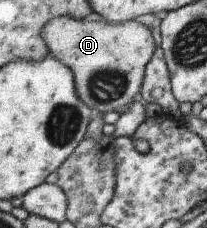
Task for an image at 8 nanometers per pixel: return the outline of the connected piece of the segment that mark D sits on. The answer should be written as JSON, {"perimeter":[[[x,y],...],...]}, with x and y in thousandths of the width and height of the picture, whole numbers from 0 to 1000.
{"perimeter":[[[261,75],[198,118],[198,171],[227,206],[227,237],[333,294],[333,311],[353,329],[353,382],[362,382],[382,443],[411,452],[449,500],[570,487],[662,430],[652,408],[676,399],[696,294],[754,206],[729,136],[647,88],[536,101],[498,83],[469,96],[420,96],[343,83],[343,75]]]}

